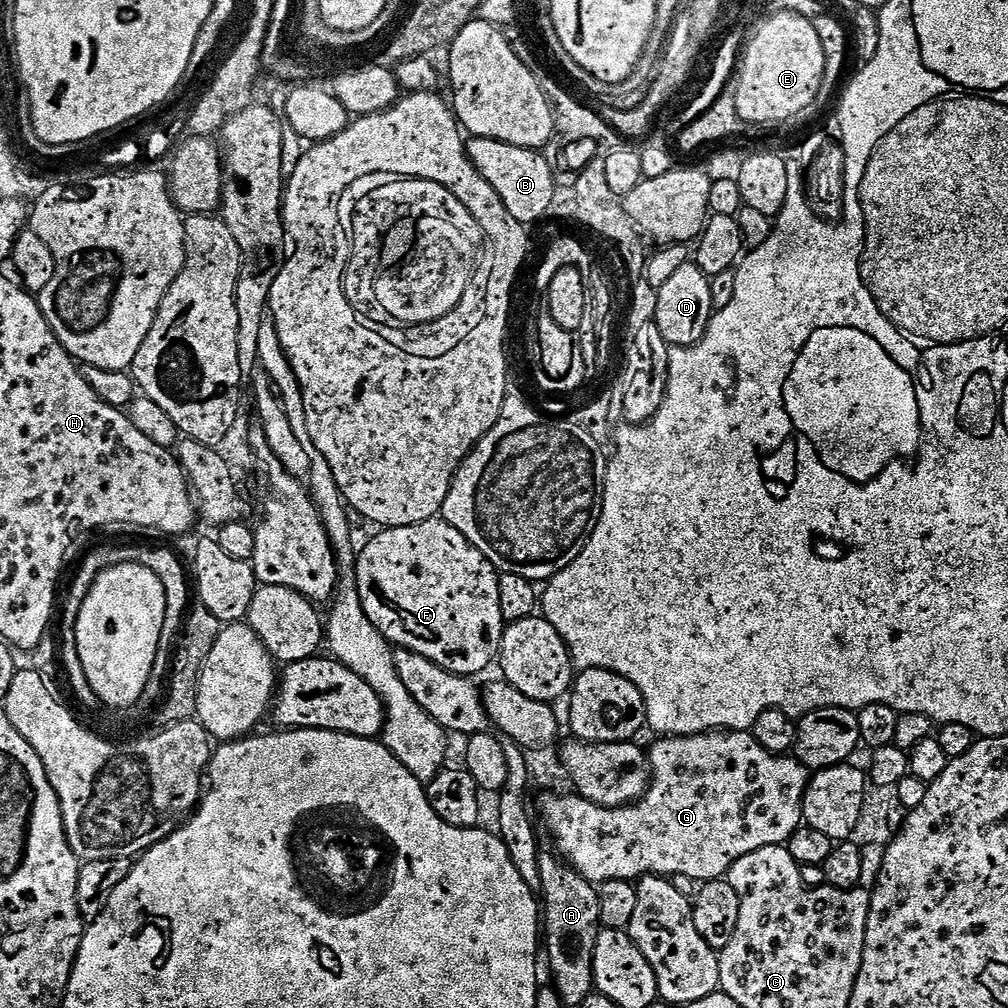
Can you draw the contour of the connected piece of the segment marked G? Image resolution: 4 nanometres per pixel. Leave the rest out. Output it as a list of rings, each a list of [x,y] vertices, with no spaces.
[[[717,730],[715,732],[699,732],[696,736],[666,736],[657,739],[657,744],[648,752],[648,762],[652,766],[652,782],[648,785],[647,792],[639,800],[625,804],[622,808],[604,808],[601,804],[595,804],[579,794],[557,795],[548,794],[540,804],[540,816],[548,827],[550,835],[556,839],[555,851],[563,856],[575,872],[582,874],[594,885],[602,885],[607,880],[631,880],[639,881],[642,876],[663,876],[665,878],[677,878],[685,876],[695,882],[707,882],[727,877],[730,866],[738,862],[746,854],[758,850],[762,846],[771,844],[787,845],[788,840],[796,829],[801,827],[804,818],[804,791],[808,789],[810,779],[809,769],[805,768],[799,760],[788,754],[777,754],[763,748],[751,731],[730,732]]]

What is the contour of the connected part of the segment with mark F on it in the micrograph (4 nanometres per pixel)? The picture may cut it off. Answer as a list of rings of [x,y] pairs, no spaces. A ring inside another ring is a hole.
[[[433,518],[426,522],[418,522],[401,528],[385,528],[377,533],[377,536],[368,545],[365,548],[361,547],[358,552],[356,585],[366,618],[370,618],[373,626],[380,629],[380,633],[387,638],[389,644],[400,648],[409,648],[411,652],[422,654],[438,666],[459,676],[476,678],[479,677],[479,672],[486,671],[491,664],[493,667],[494,661],[500,654],[500,643],[506,627],[506,621],[502,618],[502,602],[498,598],[500,573],[496,571],[495,566],[465,536],[458,534],[458,530],[454,530],[454,526],[450,526],[442,518]]]

